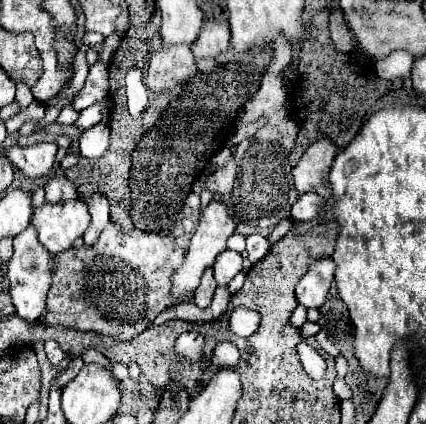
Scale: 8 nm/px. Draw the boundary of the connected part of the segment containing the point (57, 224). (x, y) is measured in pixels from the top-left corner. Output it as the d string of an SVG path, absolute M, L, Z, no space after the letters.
M72 199L66 203L44 203L32 215L32 225L38 229L40 243L52 253L58 255L74 245L78 237L90 225L90 213L84 201Z

